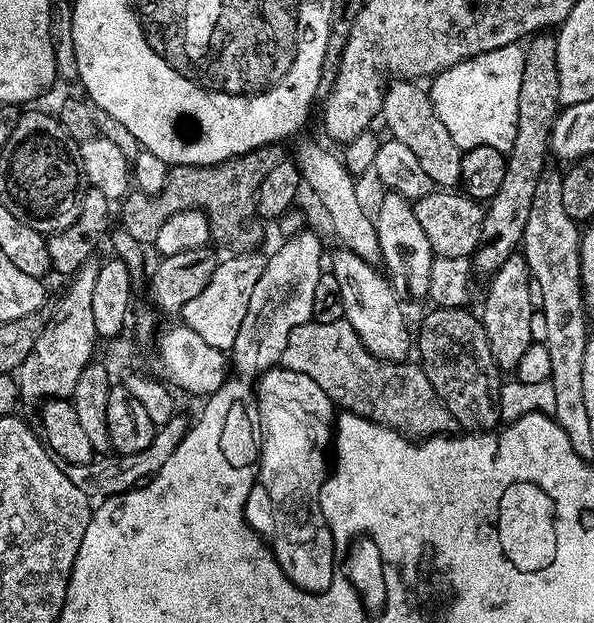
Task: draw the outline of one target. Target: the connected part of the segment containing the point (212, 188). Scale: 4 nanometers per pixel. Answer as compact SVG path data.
M281 144L260 146L210 166L169 166L159 192L149 195L134 189L125 195L120 203L120 229L131 232L131 236L143 244L152 244L159 228L163 228L163 224L175 216L175 212L201 210L207 216L210 239L229 250L225 252L248 254L256 251L260 247L257 245L265 238L266 226L257 213L257 193L267 172L286 161L285 148Z

